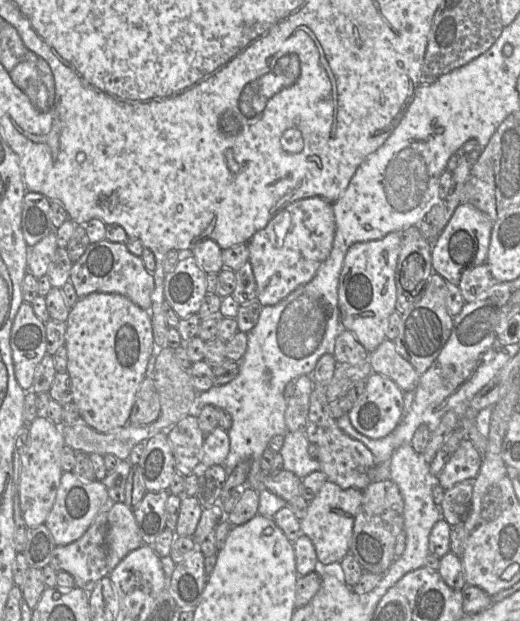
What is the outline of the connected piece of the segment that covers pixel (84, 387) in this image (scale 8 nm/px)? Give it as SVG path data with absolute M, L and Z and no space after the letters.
M94 292L81 297L70 309L66 320L65 347L67 349L67 373L71 380L72 401L78 407L81 419L97 431L110 431L130 423L129 418L135 403L137 391L145 377L147 377L147 365L150 357L155 352L151 314L149 311L142 309L130 299L120 294Z

